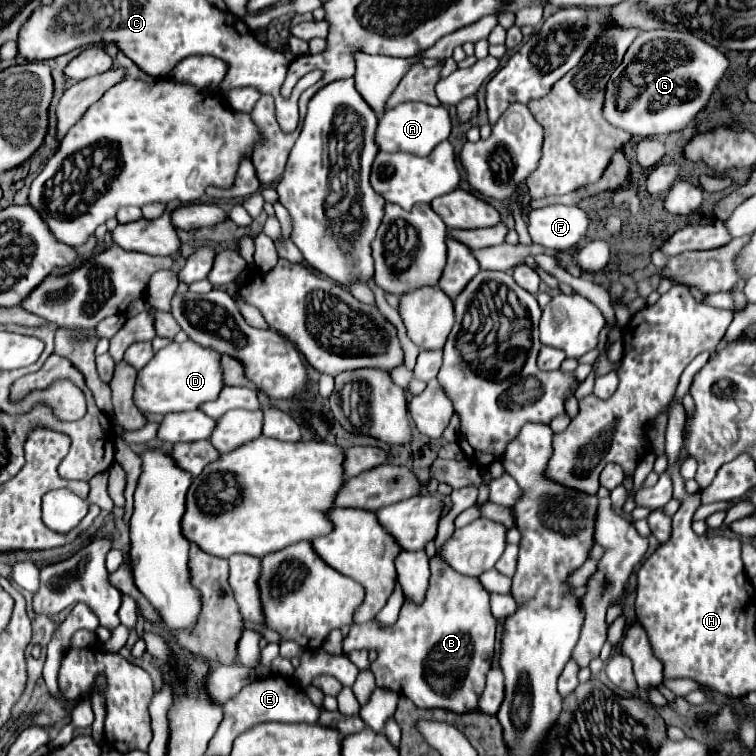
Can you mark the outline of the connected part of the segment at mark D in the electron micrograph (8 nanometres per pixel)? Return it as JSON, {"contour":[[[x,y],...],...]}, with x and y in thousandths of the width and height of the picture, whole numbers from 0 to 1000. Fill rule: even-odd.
{"contour":[[[253,448],[242,454],[226,451],[218,462],[208,464],[205,472],[184,491],[179,507],[179,536],[189,541],[189,546],[194,549],[255,544],[274,530],[284,530],[295,512],[298,504],[292,467],[284,467],[282,462],[269,462],[266,456],[258,456],[258,451]]]}

